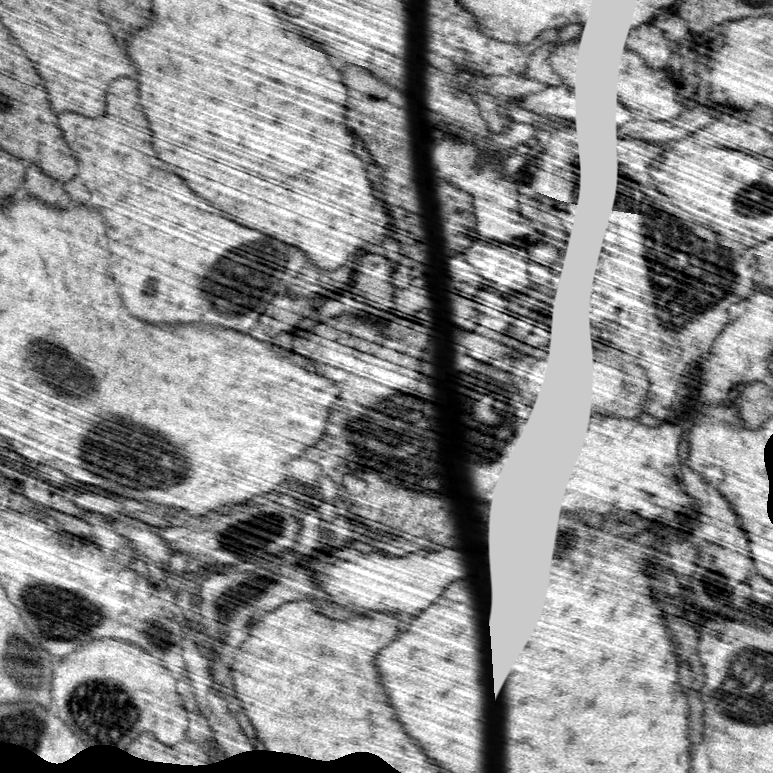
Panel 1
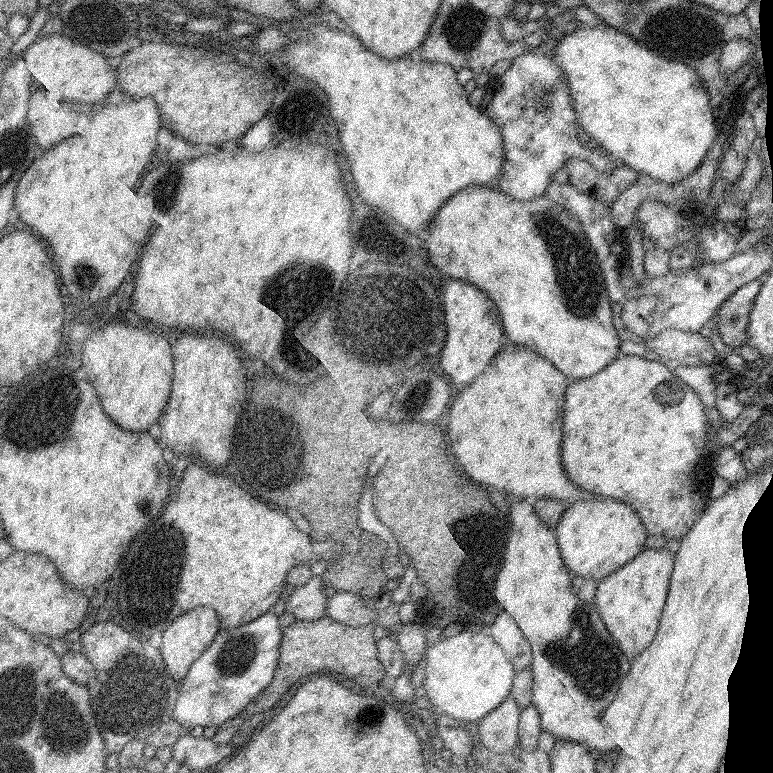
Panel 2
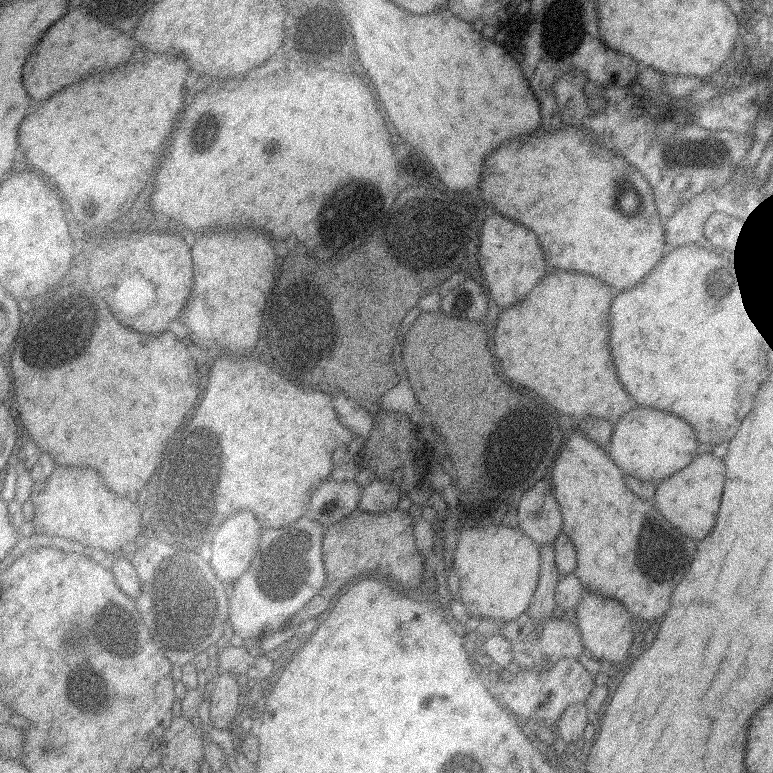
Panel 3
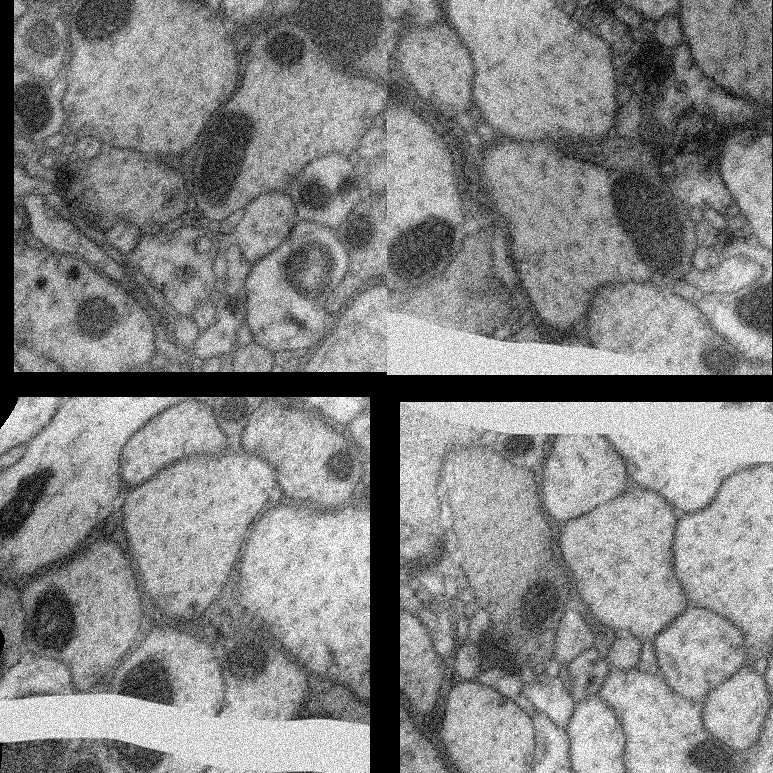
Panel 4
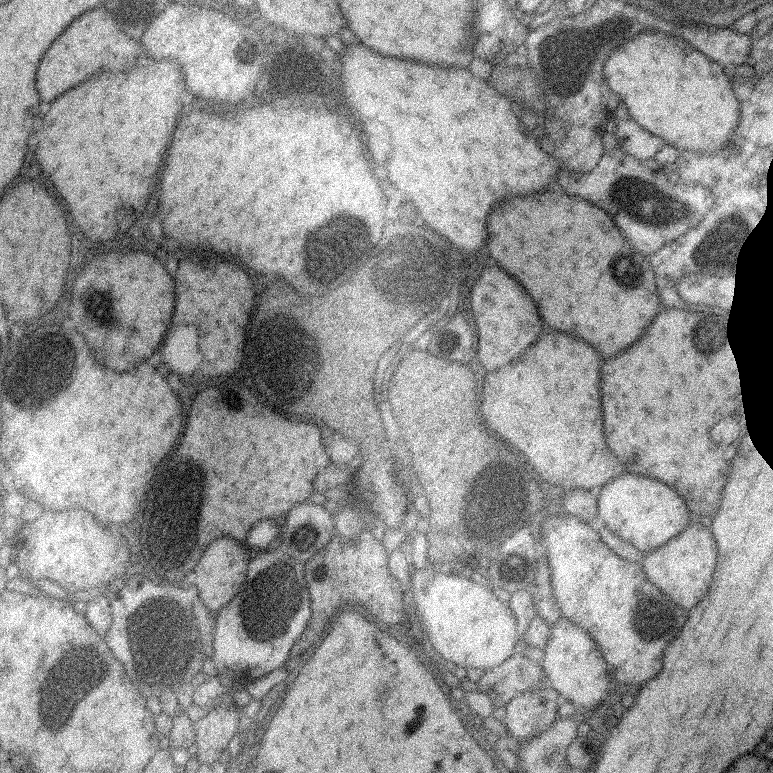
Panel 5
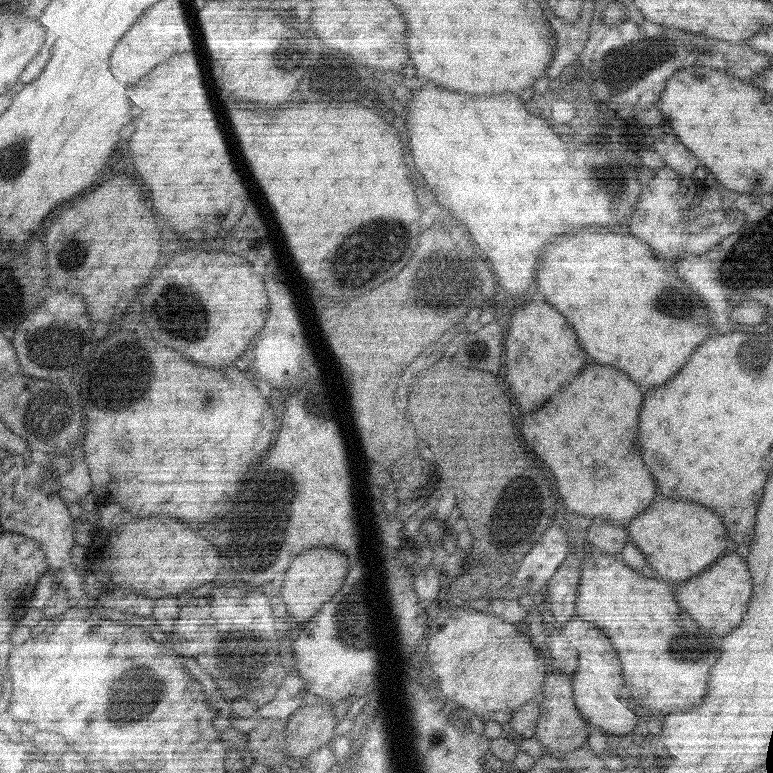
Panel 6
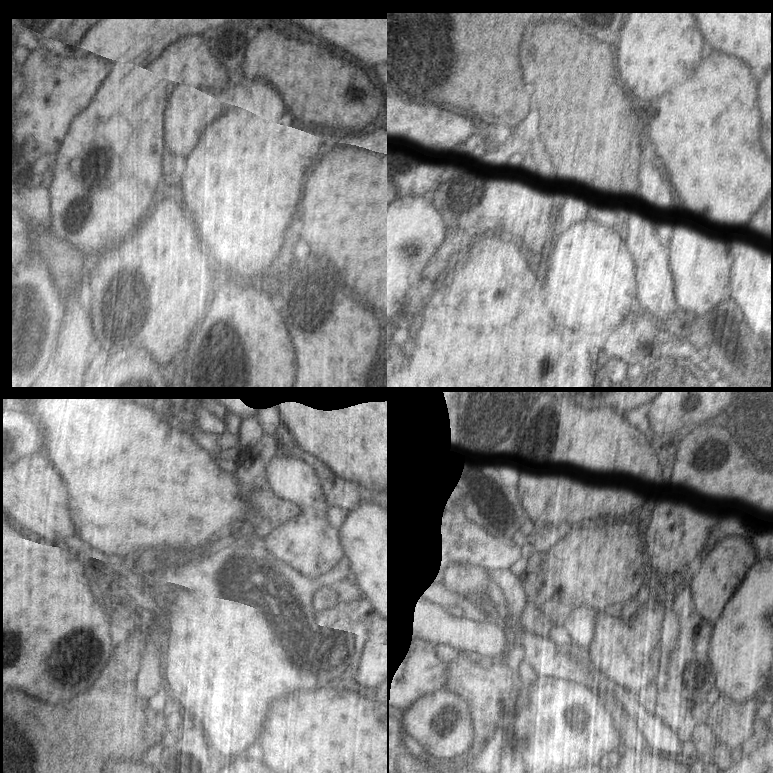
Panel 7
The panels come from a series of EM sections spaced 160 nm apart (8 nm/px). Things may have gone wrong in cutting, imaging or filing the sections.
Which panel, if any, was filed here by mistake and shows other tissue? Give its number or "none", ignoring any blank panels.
1

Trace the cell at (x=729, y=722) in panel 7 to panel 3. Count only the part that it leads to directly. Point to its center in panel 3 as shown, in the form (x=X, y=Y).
(x=224, y=701)

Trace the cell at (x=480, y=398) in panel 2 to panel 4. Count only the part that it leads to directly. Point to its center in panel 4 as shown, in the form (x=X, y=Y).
(x=621, y=556)

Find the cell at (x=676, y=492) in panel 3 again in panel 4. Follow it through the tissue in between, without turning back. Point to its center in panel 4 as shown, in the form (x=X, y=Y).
(x=734, y=712)

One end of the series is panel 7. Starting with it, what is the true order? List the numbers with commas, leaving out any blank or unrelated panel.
7, 4, 6, 5, 3, 2

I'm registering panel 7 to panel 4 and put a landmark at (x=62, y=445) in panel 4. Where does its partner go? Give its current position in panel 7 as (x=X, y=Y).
(x=107, y=131)

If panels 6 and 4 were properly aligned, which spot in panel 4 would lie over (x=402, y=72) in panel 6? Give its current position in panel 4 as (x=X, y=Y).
(x=457, y=95)

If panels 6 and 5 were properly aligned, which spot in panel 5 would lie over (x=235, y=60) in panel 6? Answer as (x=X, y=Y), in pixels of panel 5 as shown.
(x=201, y=50)

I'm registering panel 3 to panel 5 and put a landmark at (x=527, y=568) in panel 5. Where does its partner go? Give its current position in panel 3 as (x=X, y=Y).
(x=548, y=509)

